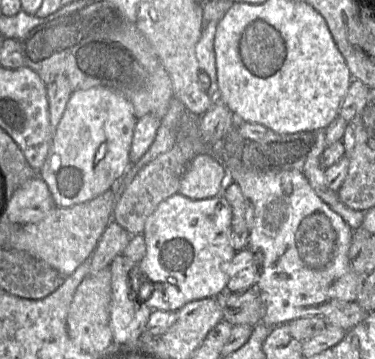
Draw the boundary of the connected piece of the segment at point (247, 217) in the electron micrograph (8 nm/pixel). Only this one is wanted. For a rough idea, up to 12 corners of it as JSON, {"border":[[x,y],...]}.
{"border":[[235,182],[222,196],[232,208],[232,246],[248,247],[254,208]]}

